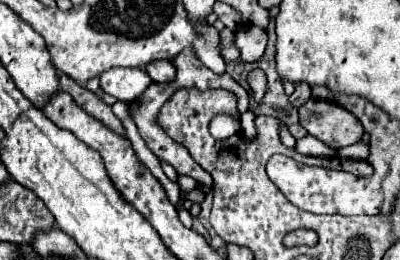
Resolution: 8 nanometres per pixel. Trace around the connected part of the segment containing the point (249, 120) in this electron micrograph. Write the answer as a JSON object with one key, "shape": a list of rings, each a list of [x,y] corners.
{"shape":[[[248,110],[241,114],[241,131],[243,135],[247,135],[247,139],[253,139],[255,136],[249,136],[249,134],[255,133],[255,130],[251,130],[251,124],[254,124],[255,115],[252,111]]]}

